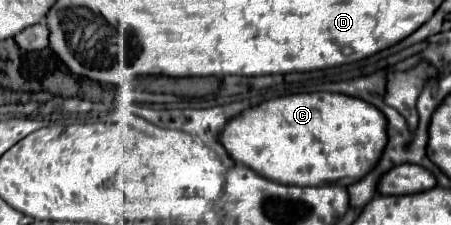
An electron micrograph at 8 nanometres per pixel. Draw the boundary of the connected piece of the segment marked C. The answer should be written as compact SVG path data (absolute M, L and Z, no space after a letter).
M303 92L271 98L239 112L225 124L225 130L219 134L219 142L237 164L245 164L269 180L295 186L349 186L359 182L379 162L379 154L387 144L385 126L385 116L361 98L335 92Z

